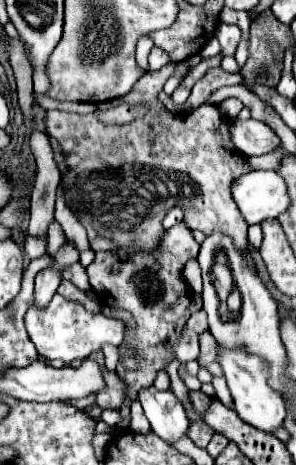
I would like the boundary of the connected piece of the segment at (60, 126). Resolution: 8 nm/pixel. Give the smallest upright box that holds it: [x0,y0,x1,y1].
[53,64,253,266]

